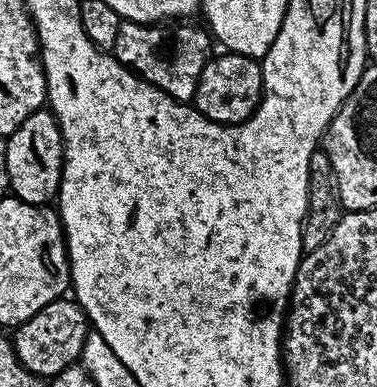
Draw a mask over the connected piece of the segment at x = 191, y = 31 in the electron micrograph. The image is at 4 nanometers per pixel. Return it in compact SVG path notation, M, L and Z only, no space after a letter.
M124 20L121 32L117 32L115 59L178 102L190 103L197 92L197 80L201 80L201 72L212 57L213 38L206 29L187 25L191 24L144 24Z

